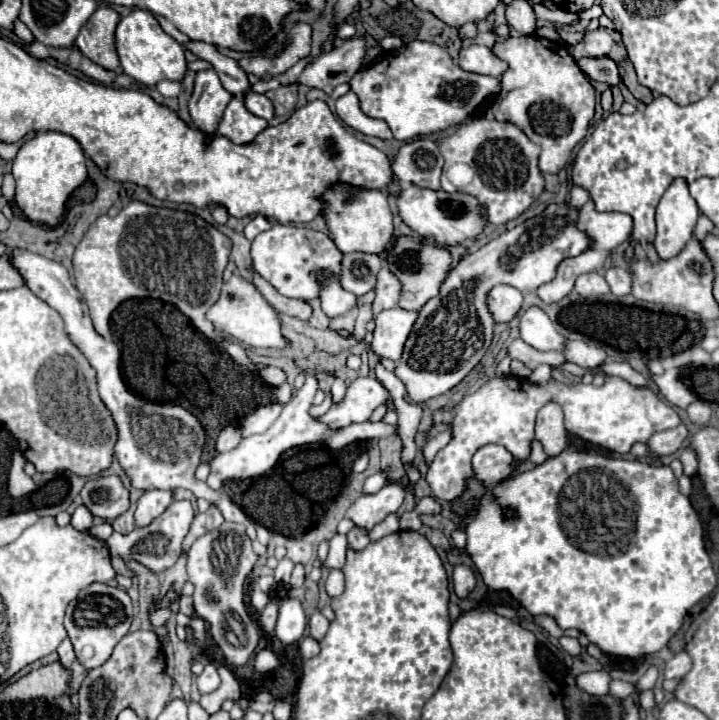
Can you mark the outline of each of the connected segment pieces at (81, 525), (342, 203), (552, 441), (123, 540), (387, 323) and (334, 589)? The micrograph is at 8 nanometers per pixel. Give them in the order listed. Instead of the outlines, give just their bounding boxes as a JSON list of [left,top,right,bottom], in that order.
[[70,506,92,530],[322,184,392,254],[536,402,566,456],[106,500,194,574],[372,306,416,360],[326,570,344,598]]

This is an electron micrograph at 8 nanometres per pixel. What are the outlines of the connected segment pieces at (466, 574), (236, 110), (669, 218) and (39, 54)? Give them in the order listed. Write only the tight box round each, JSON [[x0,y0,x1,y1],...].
[[452,566,476,598],[218,94,268,144],[656,180,700,260],[28,42,51,60]]

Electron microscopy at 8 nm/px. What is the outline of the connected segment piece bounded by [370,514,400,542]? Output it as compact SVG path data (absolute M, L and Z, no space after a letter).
M390 514L390 516L386 516L378 526L374 526L374 530L370 532L370 540L376 542L376 540L380 540L380 538L384 538L384 536L388 536L388 534L394 534L394 532L398 532L398 530L400 530L398 518L396 518L396 514Z

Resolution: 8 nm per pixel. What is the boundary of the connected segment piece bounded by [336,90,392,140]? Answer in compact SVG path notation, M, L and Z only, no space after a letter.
M352 90L336 100L336 114L350 128L354 128L354 130L358 130L358 132L362 132L366 136L376 136L376 138L382 138L382 140L392 138L392 132L386 126L386 122L368 118L366 114L362 114L362 110L358 106L358 96Z

